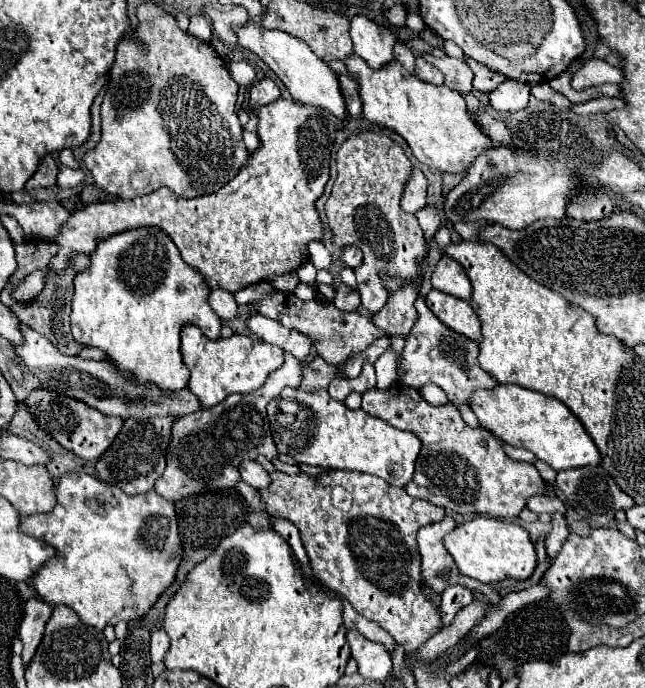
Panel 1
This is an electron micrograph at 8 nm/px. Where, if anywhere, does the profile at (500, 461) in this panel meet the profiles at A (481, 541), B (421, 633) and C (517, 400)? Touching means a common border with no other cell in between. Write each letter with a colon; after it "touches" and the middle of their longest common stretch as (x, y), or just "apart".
A: touches (494, 517)
B: touches (425, 499)
C: touches (491, 432)

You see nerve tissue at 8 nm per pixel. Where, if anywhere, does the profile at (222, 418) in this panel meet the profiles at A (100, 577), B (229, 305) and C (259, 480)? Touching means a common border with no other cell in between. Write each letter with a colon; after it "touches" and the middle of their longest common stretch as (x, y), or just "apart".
A: touches (162, 497)
B: apart
C: touches (240, 463)

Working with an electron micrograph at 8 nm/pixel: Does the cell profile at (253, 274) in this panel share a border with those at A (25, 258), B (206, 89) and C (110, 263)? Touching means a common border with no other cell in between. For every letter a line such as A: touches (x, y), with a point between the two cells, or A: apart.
A: touches (40, 267)
B: touches (184, 197)
C: touches (173, 243)

